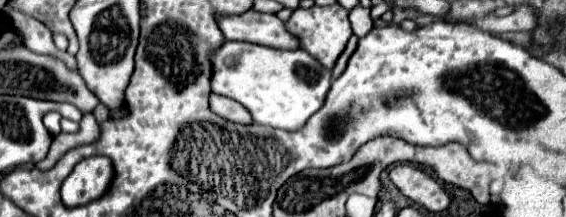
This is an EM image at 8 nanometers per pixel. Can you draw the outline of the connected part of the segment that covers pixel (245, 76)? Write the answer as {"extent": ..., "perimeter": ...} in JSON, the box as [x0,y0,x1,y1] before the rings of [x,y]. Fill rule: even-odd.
{"extent":[212,42,332,130],"perimeter":[[[224,42],[222,48],[212,54],[212,66],[212,92],[240,102],[244,108],[248,108],[254,122],[280,130],[302,130],[308,118],[324,104],[324,98],[332,84],[330,70],[324,68],[306,50],[276,50],[250,42]]]}

